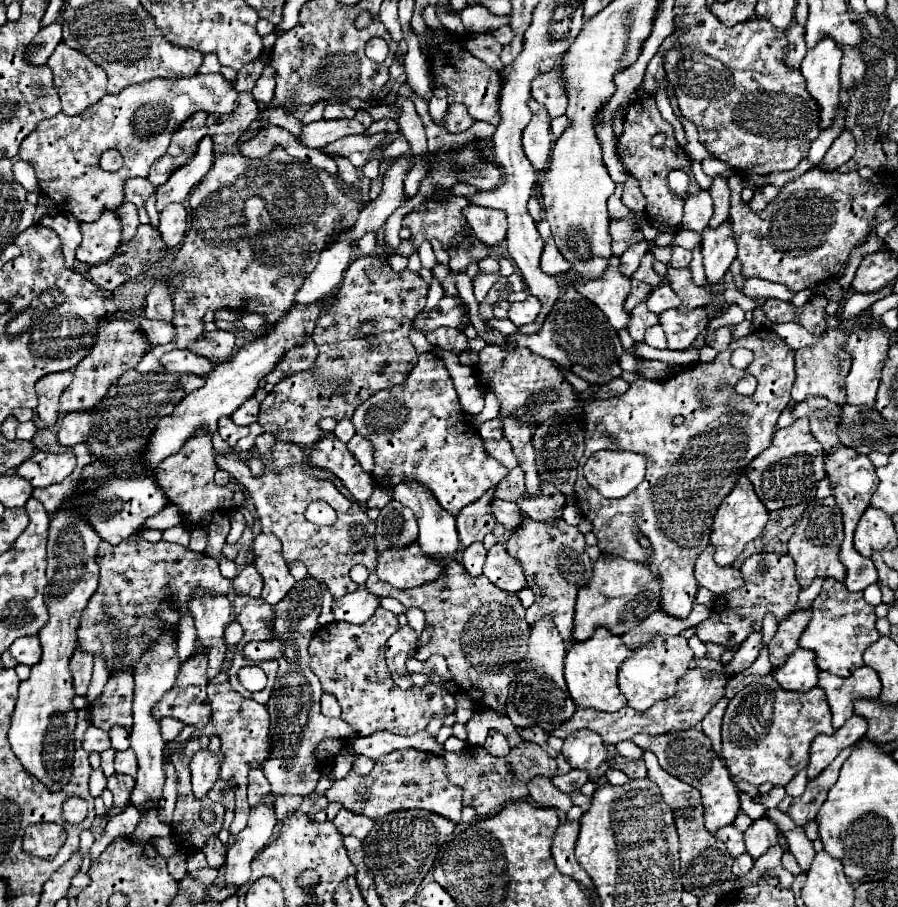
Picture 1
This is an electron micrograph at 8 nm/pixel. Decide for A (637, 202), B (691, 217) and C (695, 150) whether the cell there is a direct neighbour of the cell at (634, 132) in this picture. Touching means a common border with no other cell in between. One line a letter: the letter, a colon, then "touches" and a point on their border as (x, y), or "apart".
A: touches (640, 190)
B: touches (683, 213)
C: touches (687, 153)

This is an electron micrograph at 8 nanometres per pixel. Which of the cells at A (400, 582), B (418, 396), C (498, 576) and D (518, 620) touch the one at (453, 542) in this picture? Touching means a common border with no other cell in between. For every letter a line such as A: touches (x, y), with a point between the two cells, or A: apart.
A: touches (428, 558)
B: touches (429, 493)
C: apart
D: touches (449, 566)

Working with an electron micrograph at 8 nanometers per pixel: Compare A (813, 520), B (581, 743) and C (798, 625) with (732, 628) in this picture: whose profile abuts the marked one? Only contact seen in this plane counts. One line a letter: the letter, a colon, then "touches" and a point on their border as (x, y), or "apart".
A: touches (794, 569)
B: apart
C: touches (786, 617)

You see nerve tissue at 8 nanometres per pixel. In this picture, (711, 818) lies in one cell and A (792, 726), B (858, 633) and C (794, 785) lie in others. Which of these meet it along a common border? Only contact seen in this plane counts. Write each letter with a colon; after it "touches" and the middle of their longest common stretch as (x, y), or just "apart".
A: touches (727, 767)
B: apart
C: apart

